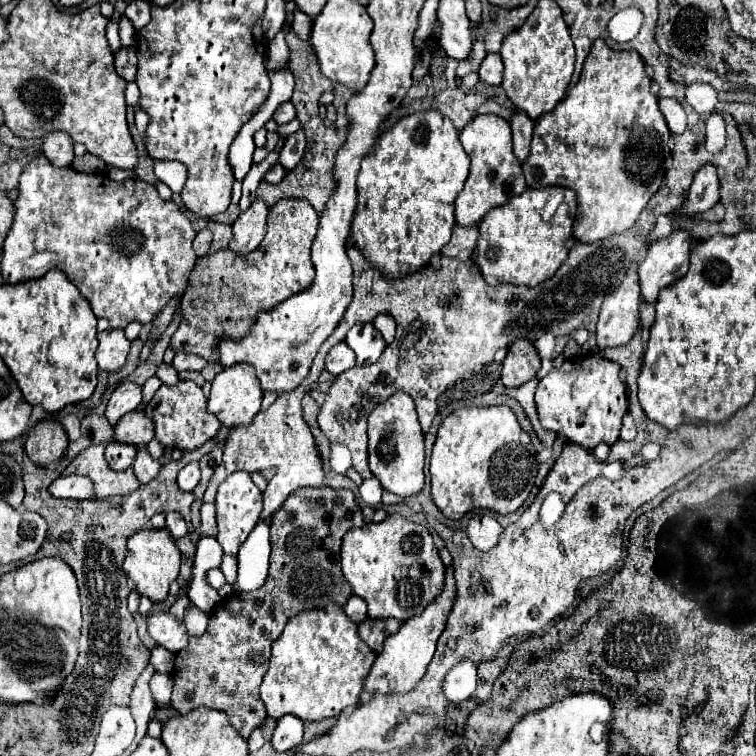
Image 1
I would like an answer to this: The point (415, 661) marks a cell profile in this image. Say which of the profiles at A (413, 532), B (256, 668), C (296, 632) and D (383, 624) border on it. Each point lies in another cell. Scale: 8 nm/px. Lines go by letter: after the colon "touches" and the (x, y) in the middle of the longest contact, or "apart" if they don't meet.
A: touches (432, 600)
B: apart
C: touches (368, 671)
D: touches (388, 638)

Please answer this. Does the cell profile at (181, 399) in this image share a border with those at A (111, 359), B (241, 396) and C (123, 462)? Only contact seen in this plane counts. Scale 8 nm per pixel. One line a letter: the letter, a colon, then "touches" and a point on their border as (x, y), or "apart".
A: apart
B: touches (211, 413)
C: apart

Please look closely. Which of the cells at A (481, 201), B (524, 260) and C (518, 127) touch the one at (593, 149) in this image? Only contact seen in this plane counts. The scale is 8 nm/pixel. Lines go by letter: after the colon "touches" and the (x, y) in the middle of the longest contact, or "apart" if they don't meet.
A: touches (524, 175)
B: touches (570, 189)
C: touches (530, 142)

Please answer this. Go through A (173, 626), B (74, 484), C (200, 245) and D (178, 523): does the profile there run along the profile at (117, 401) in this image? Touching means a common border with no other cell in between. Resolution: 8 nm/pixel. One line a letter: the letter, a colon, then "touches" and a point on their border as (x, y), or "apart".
A: apart
B: apart
C: apart
D: apart

